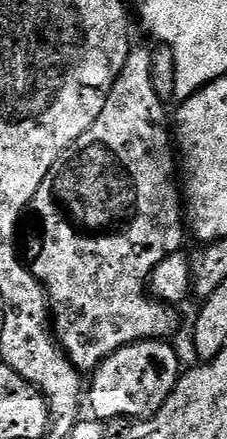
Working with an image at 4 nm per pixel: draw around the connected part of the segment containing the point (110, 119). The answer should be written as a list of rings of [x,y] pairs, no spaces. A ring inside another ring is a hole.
[[[131,46],[128,53],[128,61],[124,61],[124,65],[120,69],[120,73],[116,77],[116,81],[112,85],[112,93],[108,93],[108,101],[104,101],[104,109],[100,112],[100,117],[96,117],[96,121],[92,121],[92,125],[88,125],[88,129],[84,133],[80,133],[80,137],[76,137],[76,141],[72,141],[72,145],[68,145],[68,149],[64,149],[64,153],[60,153],[60,157],[56,157],[56,165],[52,165],[52,169],[48,169],[48,177],[44,177],[44,181],[40,181],[40,189],[36,189],[36,197],[32,197],[28,208],[28,218],[20,227],[20,242],[18,243],[18,253],[22,256],[22,263],[32,273],[32,277],[36,277],[41,281],[42,287],[46,290],[46,302],[50,304],[50,318],[52,320],[52,330],[54,338],[62,346],[62,352],[70,358],[72,365],[80,373],[93,373],[95,369],[105,361],[112,353],[116,353],[121,347],[127,347],[129,343],[139,343],[141,339],[161,339],[169,340],[170,334],[174,331],[174,315],[169,306],[162,300],[154,298],[153,294],[148,290],[150,275],[156,269],[156,265],[160,265],[160,261],[164,261],[164,257],[168,257],[172,253],[182,251],[182,231],[184,235],[184,200],[180,194],[180,183],[176,178],[176,147],[172,142],[172,131],[168,126],[168,111],[166,115],[167,104],[156,93],[156,89],[152,85],[152,73],[150,72],[150,53],[151,48]]]

